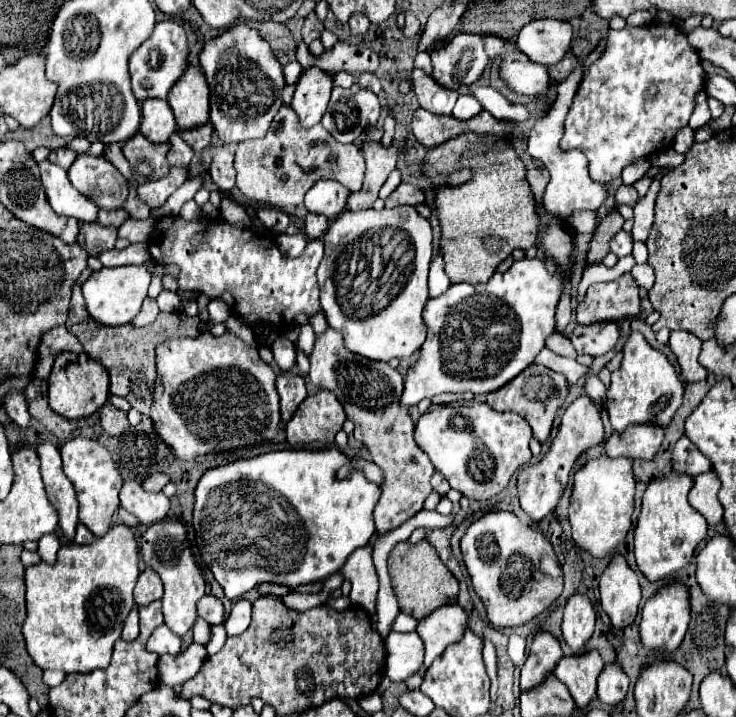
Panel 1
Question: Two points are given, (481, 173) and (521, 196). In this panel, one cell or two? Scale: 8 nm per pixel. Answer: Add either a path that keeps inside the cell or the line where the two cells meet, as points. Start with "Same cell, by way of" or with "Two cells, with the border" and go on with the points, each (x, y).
Same cell, by way of (496, 197)

